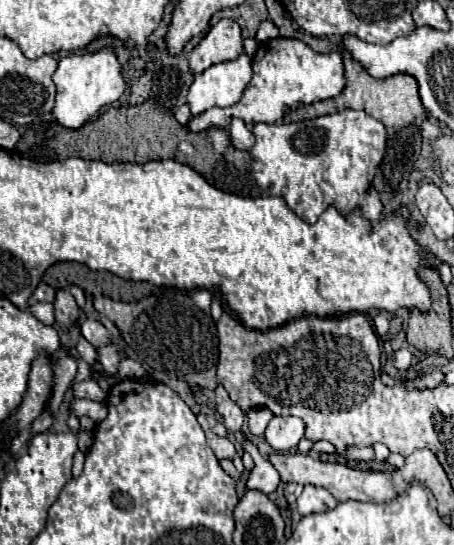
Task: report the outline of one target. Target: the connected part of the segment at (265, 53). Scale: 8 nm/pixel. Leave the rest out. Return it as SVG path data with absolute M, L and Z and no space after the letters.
M273 38L261 42L253 56L253 78L245 88L243 98L227 108L209 108L207 112L193 116L187 124L191 132L201 132L207 128L227 128L231 118L241 118L247 124L281 122L287 110L295 110L303 104L311 104L317 100L327 100L339 96L343 90L343 62L339 52L317 54L305 42L293 38Z

